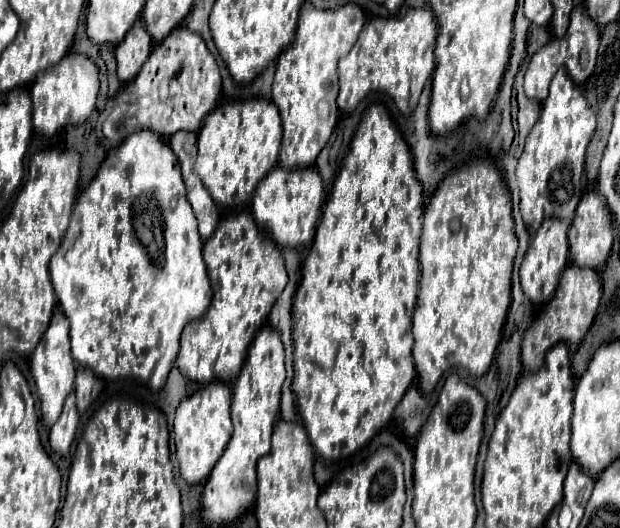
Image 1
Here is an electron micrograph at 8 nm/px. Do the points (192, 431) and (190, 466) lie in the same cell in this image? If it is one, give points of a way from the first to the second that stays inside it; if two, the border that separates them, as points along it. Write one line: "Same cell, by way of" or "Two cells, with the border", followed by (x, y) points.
Same cell, by way of (190, 442), (182, 449)

